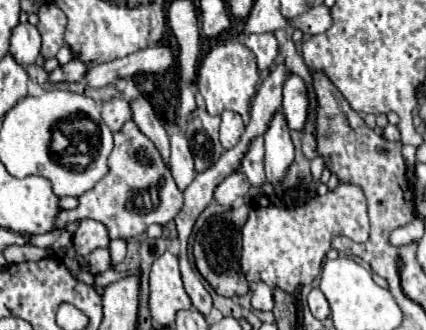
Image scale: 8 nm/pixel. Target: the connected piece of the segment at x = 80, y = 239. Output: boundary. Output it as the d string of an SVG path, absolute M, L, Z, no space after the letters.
M82 219L76 233L74 233L74 249L78 255L86 257L90 251L98 247L108 247L108 229L104 223L96 223L94 219Z

